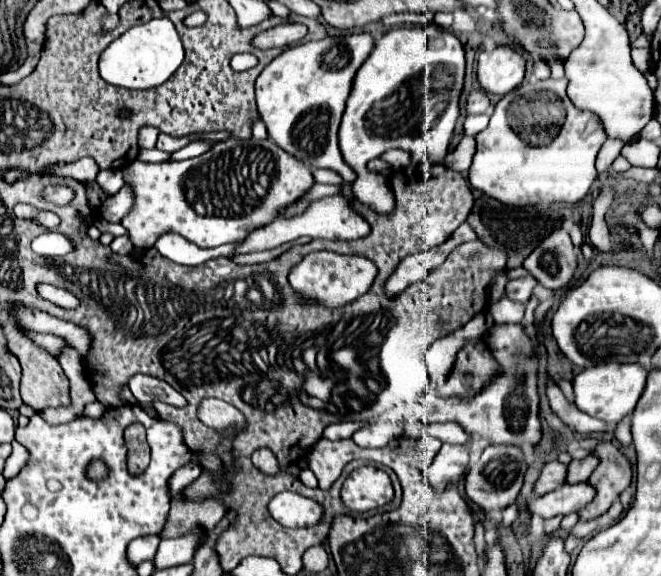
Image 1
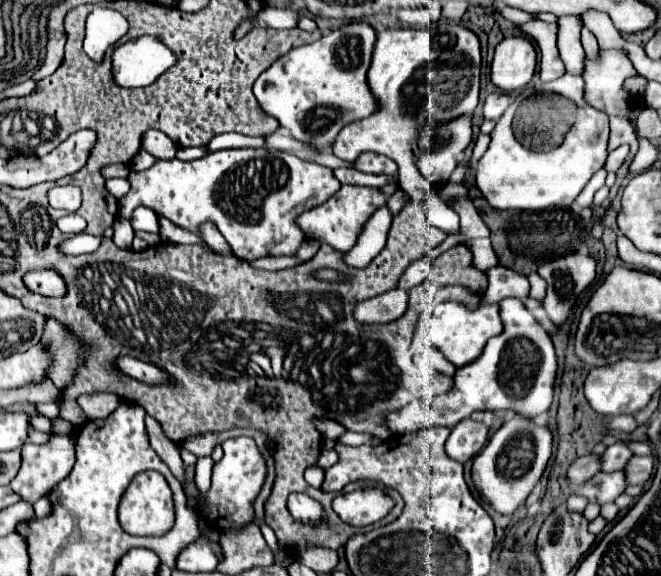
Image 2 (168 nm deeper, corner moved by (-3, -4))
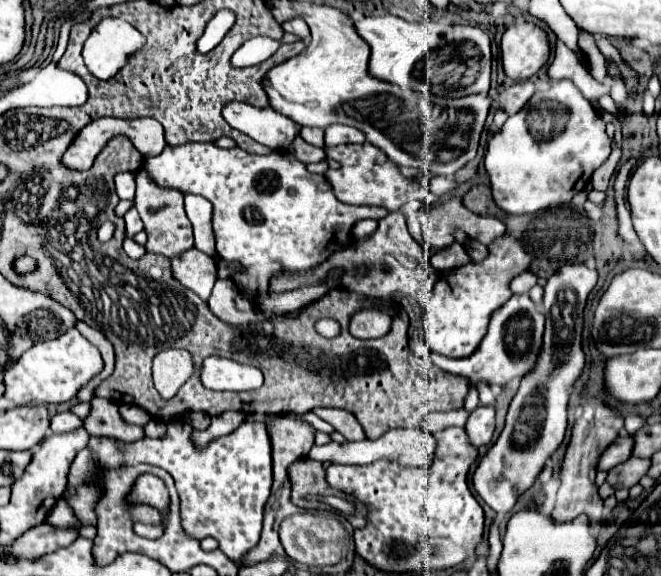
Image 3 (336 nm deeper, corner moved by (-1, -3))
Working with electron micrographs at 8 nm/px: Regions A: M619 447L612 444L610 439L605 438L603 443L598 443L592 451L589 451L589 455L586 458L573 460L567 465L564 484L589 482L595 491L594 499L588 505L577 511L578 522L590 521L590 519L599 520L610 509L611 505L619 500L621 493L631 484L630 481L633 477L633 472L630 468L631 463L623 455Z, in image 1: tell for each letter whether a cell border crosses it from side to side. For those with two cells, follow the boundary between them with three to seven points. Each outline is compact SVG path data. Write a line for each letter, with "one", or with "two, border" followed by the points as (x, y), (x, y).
A: two, border (589, 454), (594, 454), (599, 460), (587, 481)

